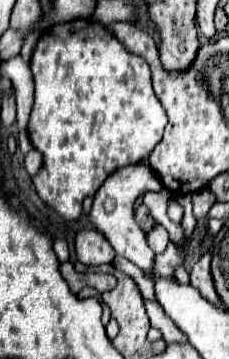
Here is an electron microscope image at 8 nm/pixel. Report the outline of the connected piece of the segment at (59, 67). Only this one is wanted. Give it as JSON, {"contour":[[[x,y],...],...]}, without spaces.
{"contour":[[[73,20],[45,30],[35,44],[31,72],[37,78],[37,96],[29,118],[29,140],[43,154],[43,168],[33,176],[39,198],[51,206],[65,222],[77,222],[83,200],[95,196],[99,186],[115,170],[143,162],[159,144],[167,114],[151,86],[149,64],[129,52],[103,24],[95,20]]]}

